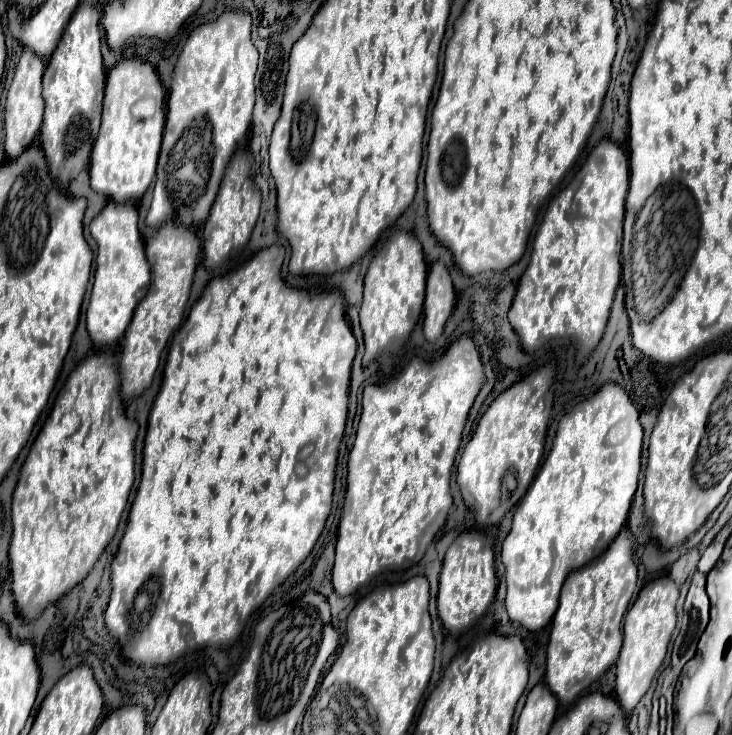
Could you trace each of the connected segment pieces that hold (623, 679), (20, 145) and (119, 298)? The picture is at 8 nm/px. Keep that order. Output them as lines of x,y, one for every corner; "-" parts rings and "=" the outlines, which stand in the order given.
661,576
641,588
635,604
625,616
623,624
623,648
617,660
617,700
623,712
633,712
637,702
649,690
655,672
661,668
671,634
675,630
675,604
679,598
679,588
669,576
=
29,48
23,50
17,66
15,66
15,76
7,92
5,100
5,152
11,160
19,156
35,138
35,134
41,128
43,120
43,98
41,98
41,76
45,70
45,62
35,56
=
107,202
107,206
91,220
89,232
95,238
99,252
95,260
95,266
97,266
95,282
93,282
91,300
87,306
87,332
95,344
105,346
123,336
127,324
131,322
135,306
147,294
151,270
145,258
145,246
137,228
135,204

